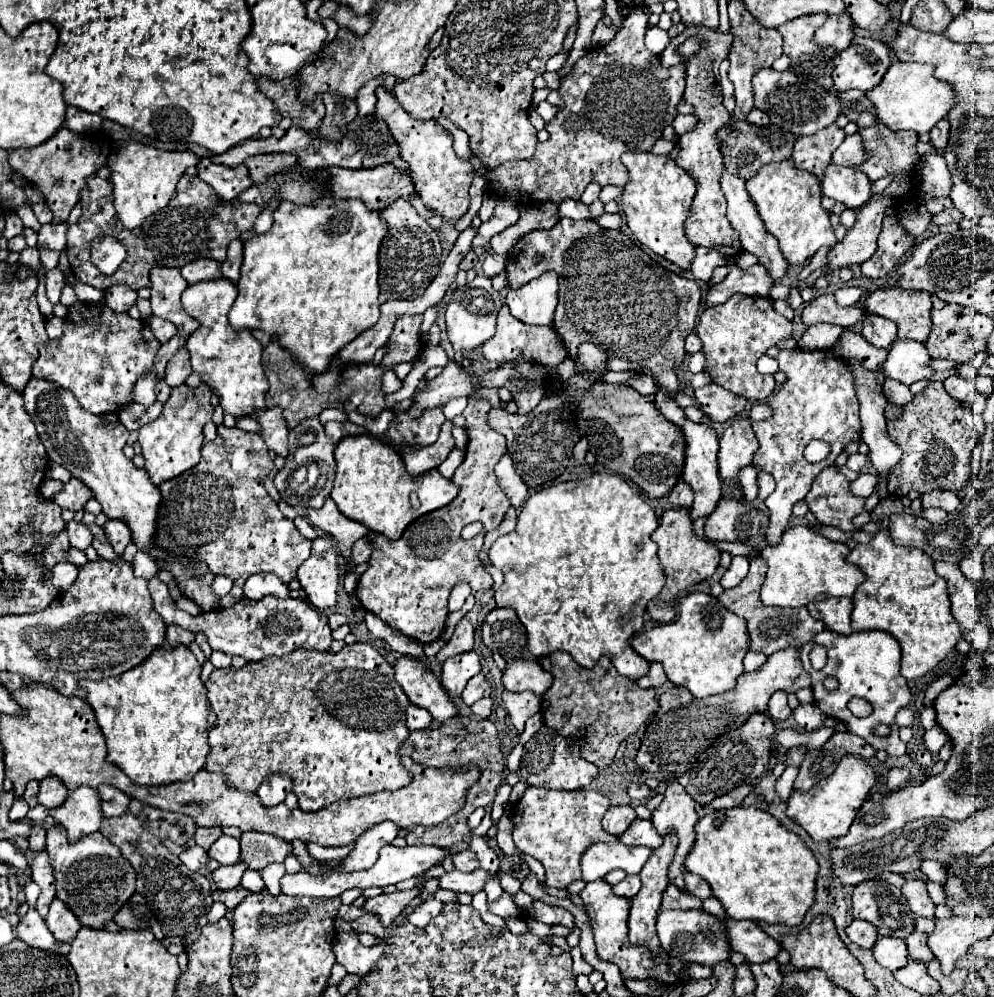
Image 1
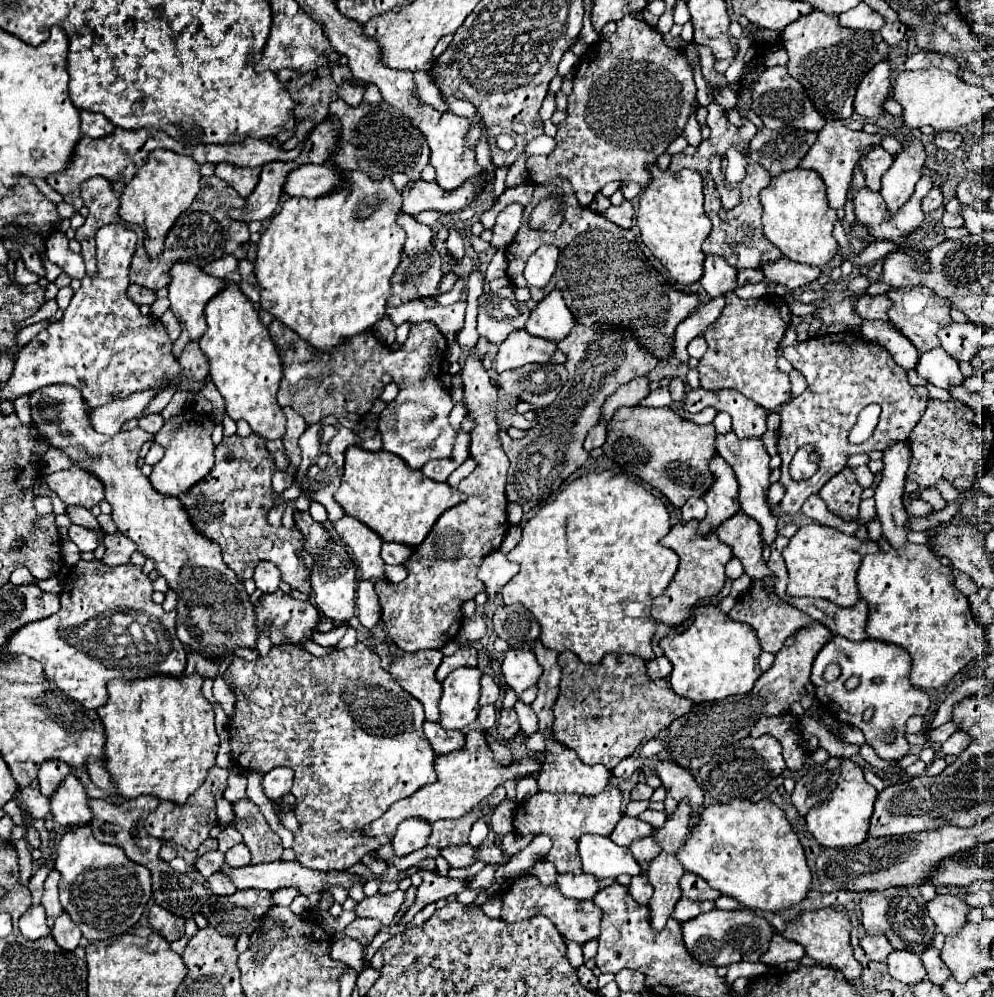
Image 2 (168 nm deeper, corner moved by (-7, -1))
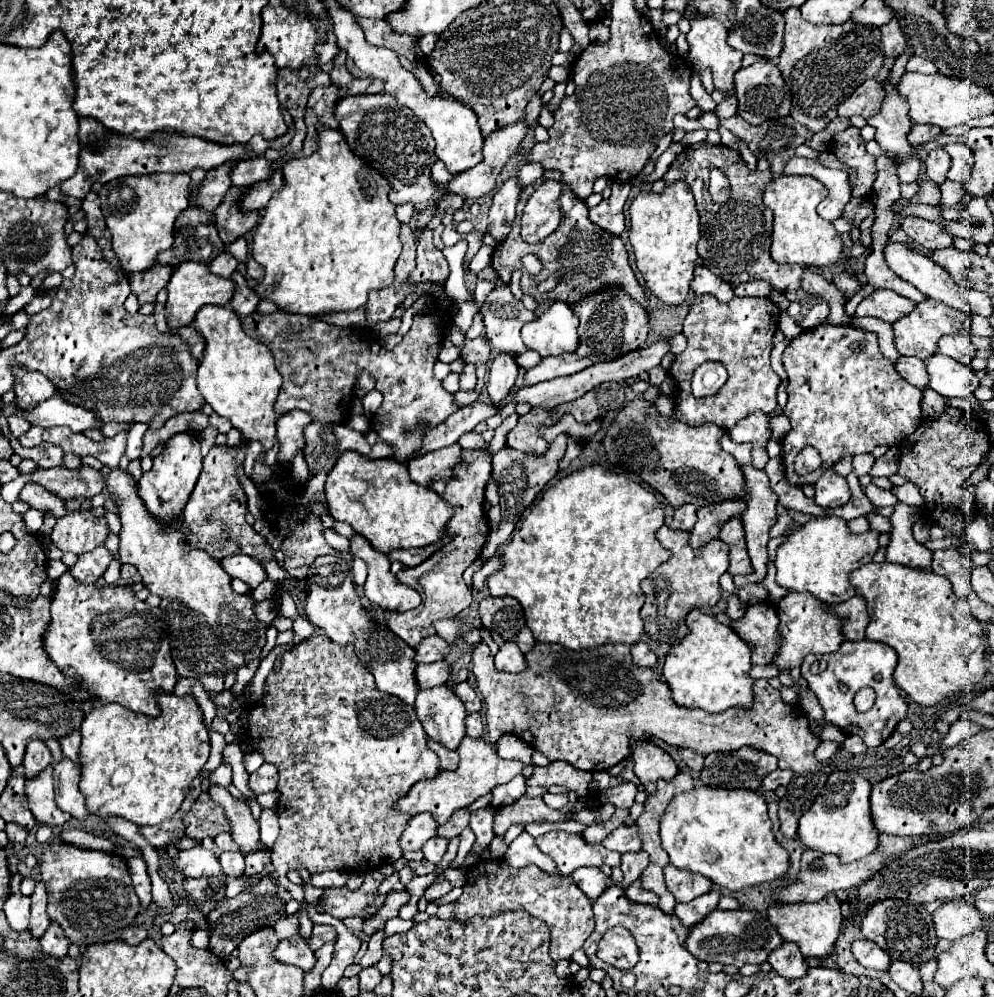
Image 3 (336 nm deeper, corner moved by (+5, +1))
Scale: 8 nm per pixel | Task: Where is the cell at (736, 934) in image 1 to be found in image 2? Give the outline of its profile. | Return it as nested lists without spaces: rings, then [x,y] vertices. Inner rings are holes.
[[[774,933],[770,949],[766,951],[766,957],[762,957],[762,963],[766,965],[780,965],[780,963],[788,963],[788,961],[800,961],[806,955],[804,947],[784,939],[780,933]]]

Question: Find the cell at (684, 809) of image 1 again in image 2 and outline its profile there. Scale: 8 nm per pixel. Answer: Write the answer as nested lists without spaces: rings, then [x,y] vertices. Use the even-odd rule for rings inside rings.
[[[658,759],[654,769],[656,769],[656,775],[660,777],[660,781],[666,789],[666,799],[664,799],[666,815],[670,815],[682,799],[690,799],[692,823],[696,823],[698,821],[696,809],[702,807],[702,789],[694,781],[694,775],[670,759]]]

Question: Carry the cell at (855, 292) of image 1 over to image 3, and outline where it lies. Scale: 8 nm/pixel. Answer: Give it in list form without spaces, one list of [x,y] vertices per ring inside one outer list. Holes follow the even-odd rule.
[[[870,247],[870,255],[868,255],[868,259],[866,259],[866,271],[864,271],[864,273],[866,273],[866,285],[864,285],[864,289],[858,291],[858,293],[854,295],[854,299],[845,306],[846,312],[851,316],[855,315],[858,303],[860,303],[864,297],[872,295],[874,291],[878,291],[878,289],[892,289],[892,291],[896,291],[898,295],[908,297],[908,299],[912,299],[912,301],[922,301],[922,299],[926,299],[926,297],[924,297],[918,289],[914,289],[908,281],[900,279],[898,275],[894,275],[894,273],[890,271],[890,267],[884,263],[882,247],[878,247],[878,249],[876,249],[876,247]]]

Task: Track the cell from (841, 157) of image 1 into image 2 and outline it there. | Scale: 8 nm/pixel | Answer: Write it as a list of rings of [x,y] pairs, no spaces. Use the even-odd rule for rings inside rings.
[[[874,147],[874,151],[870,151],[866,157],[860,159],[862,171],[866,175],[866,187],[870,191],[880,191],[880,179],[884,175],[884,171],[892,165],[894,157],[888,155],[882,147]]]

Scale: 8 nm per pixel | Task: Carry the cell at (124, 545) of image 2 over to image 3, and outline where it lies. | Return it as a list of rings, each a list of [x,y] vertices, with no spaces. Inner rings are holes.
[[[100,545],[98,549],[80,555],[78,563],[70,571],[74,573],[76,579],[86,581],[86,583],[94,583],[98,577],[104,575],[104,571],[108,569],[112,559],[114,559],[112,553],[104,545]]]

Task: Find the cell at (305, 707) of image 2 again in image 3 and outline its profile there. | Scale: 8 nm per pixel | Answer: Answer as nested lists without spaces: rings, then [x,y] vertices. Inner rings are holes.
[[[324,635],[310,637],[282,655],[280,669],[266,677],[266,693],[248,709],[248,721],[252,749],[260,751],[264,761],[276,765],[280,771],[280,801],[276,807],[280,835],[272,849],[272,865],[280,886],[302,903],[298,910],[299,934],[307,938],[314,923],[306,911],[304,889],[289,881],[288,871],[304,867],[308,873],[322,873],[328,869],[356,869],[356,873],[368,873],[386,859],[402,857],[398,837],[410,815],[398,813],[392,807],[414,783],[432,779],[438,773],[438,755],[428,749],[426,733],[414,707],[394,695],[382,693],[374,685],[374,677],[360,665],[352,645],[336,645]]]

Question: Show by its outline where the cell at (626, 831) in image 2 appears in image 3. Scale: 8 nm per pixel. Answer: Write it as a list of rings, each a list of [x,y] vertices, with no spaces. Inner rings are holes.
[[[620,825],[614,829],[608,837],[602,841],[604,847],[614,849],[618,853],[630,853],[630,851],[640,851],[640,837],[638,837],[638,827],[636,825]]]

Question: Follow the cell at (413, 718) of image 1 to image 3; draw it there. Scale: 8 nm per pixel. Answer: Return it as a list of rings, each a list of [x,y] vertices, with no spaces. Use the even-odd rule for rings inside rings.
[[[428,739],[428,747],[440,757],[440,767],[442,767],[442,769],[452,771],[452,769],[458,767],[458,751],[446,749],[444,745],[438,745],[434,739]]]

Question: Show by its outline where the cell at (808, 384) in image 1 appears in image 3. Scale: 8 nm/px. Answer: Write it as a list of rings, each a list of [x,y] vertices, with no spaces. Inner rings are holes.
[[[818,325],[802,331],[794,341],[790,341],[782,353],[784,371],[788,373],[788,403],[782,409],[782,415],[788,417],[792,429],[782,437],[782,459],[786,481],[790,485],[814,485],[824,469],[832,467],[842,455],[858,455],[870,453],[878,445],[898,445],[920,425],[920,401],[922,391],[910,383],[906,383],[894,371],[890,359],[882,355],[878,349],[878,337],[864,329],[856,329],[850,325]],[[806,445],[818,449],[822,457],[822,469],[812,471],[808,475],[794,473],[794,457]]]

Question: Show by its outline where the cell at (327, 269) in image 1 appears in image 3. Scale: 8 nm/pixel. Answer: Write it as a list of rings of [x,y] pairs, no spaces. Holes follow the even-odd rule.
[[[318,127],[318,149],[310,155],[310,157],[294,157],[290,159],[284,167],[284,179],[286,179],[286,187],[278,193],[272,195],[272,199],[268,201],[264,215],[254,231],[252,237],[252,257],[254,261],[264,269],[264,277],[256,281],[254,285],[254,293],[258,299],[266,299],[276,303],[282,311],[288,313],[314,313],[314,315],[326,315],[326,313],[346,313],[346,311],[354,311],[358,307],[364,307],[368,301],[368,293],[370,291],[380,291],[392,285],[394,281],[394,263],[402,251],[402,243],[400,243],[400,221],[394,215],[394,205],[388,199],[388,191],[390,191],[390,183],[388,179],[384,179],[376,169],[372,169],[370,165],[366,165],[360,157],[354,157],[354,153],[348,149],[346,139],[342,133],[328,129],[328,127]]]

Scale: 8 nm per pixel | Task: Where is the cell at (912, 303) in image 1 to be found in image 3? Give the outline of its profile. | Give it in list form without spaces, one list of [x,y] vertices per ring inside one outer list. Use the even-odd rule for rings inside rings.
[[[924,299],[920,303],[916,303],[914,309],[906,317],[900,317],[898,321],[892,323],[894,345],[900,351],[900,355],[914,355],[918,359],[926,359],[932,353],[936,353],[936,343],[938,343],[938,339],[942,335],[964,333],[964,335],[972,337],[970,323],[972,323],[970,315],[964,315],[958,309],[950,309],[948,305],[942,305],[942,303],[934,301],[934,299]]]

